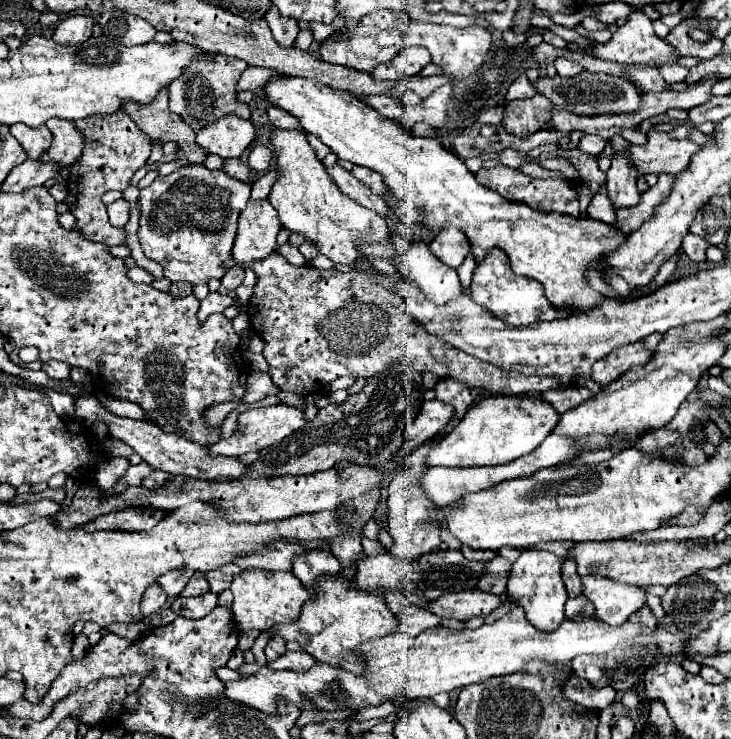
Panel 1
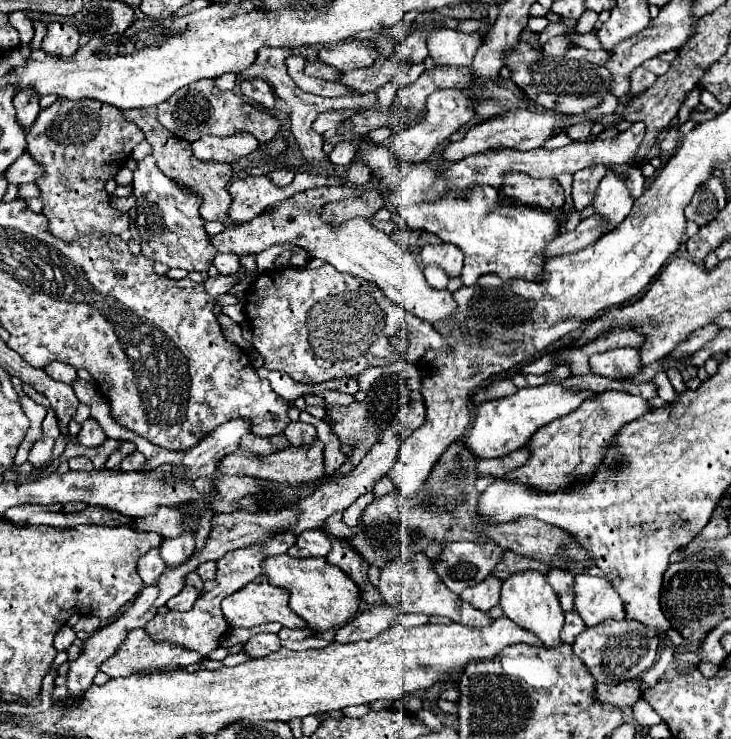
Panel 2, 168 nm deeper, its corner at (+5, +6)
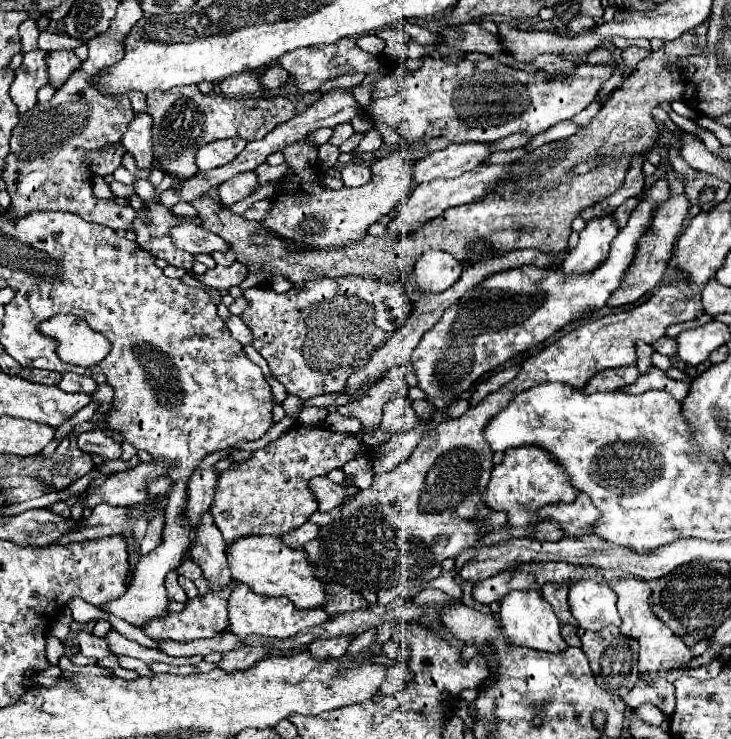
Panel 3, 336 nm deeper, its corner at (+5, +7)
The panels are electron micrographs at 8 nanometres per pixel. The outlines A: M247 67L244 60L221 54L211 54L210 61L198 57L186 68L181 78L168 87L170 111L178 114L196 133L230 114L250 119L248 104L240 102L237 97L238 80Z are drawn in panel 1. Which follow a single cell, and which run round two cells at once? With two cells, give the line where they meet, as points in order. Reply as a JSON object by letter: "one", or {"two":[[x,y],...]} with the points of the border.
{"A":"one"}

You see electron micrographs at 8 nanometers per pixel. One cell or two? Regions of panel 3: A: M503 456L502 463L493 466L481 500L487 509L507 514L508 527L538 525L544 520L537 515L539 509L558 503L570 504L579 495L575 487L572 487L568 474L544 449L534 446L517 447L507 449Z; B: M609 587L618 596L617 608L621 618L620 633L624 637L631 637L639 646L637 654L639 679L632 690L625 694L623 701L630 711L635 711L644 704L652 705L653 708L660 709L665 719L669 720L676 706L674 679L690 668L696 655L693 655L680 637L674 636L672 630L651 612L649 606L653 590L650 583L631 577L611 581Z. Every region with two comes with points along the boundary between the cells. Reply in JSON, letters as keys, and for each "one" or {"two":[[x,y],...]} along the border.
{"A":"one","B":{"two":[[684,671],[682,669],[672,669],[653,678],[647,675],[639,676]]}}

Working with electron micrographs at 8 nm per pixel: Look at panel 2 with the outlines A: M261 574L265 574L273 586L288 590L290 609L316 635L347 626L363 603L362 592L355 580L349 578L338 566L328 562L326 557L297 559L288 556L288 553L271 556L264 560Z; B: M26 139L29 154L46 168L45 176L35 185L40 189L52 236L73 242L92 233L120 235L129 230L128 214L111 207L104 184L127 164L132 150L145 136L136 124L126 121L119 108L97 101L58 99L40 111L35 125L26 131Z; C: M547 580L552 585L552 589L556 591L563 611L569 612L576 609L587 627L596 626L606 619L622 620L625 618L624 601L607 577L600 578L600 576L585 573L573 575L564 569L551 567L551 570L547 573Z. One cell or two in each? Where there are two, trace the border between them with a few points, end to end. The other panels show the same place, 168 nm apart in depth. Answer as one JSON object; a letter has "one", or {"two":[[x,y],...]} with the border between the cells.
{"A":"one","B":"one","C":{"two":[[575,575],[572,586],[574,608]]}}

